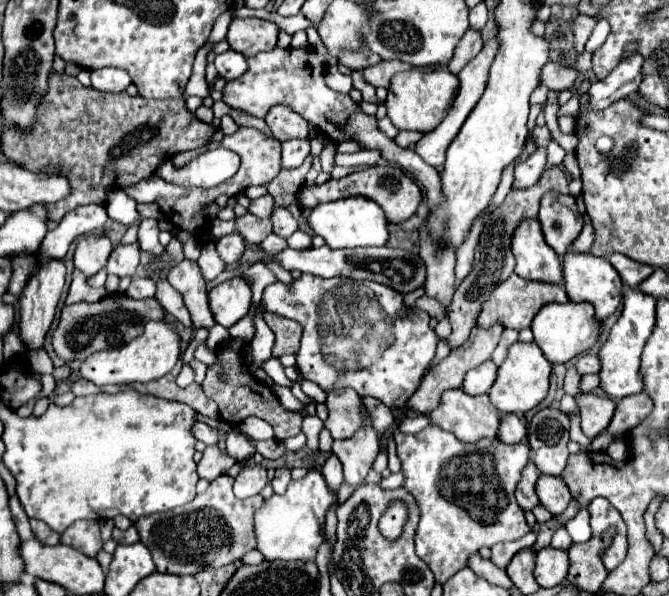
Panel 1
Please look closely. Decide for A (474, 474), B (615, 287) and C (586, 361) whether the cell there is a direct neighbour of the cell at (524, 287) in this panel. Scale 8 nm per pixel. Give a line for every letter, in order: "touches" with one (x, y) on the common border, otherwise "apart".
A: apart
B: touches (565, 292)
C: apart

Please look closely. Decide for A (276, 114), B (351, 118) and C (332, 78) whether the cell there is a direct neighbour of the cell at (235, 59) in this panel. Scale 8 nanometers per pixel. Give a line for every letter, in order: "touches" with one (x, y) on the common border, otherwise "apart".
A: apart
B: touches (242, 75)
C: apart

